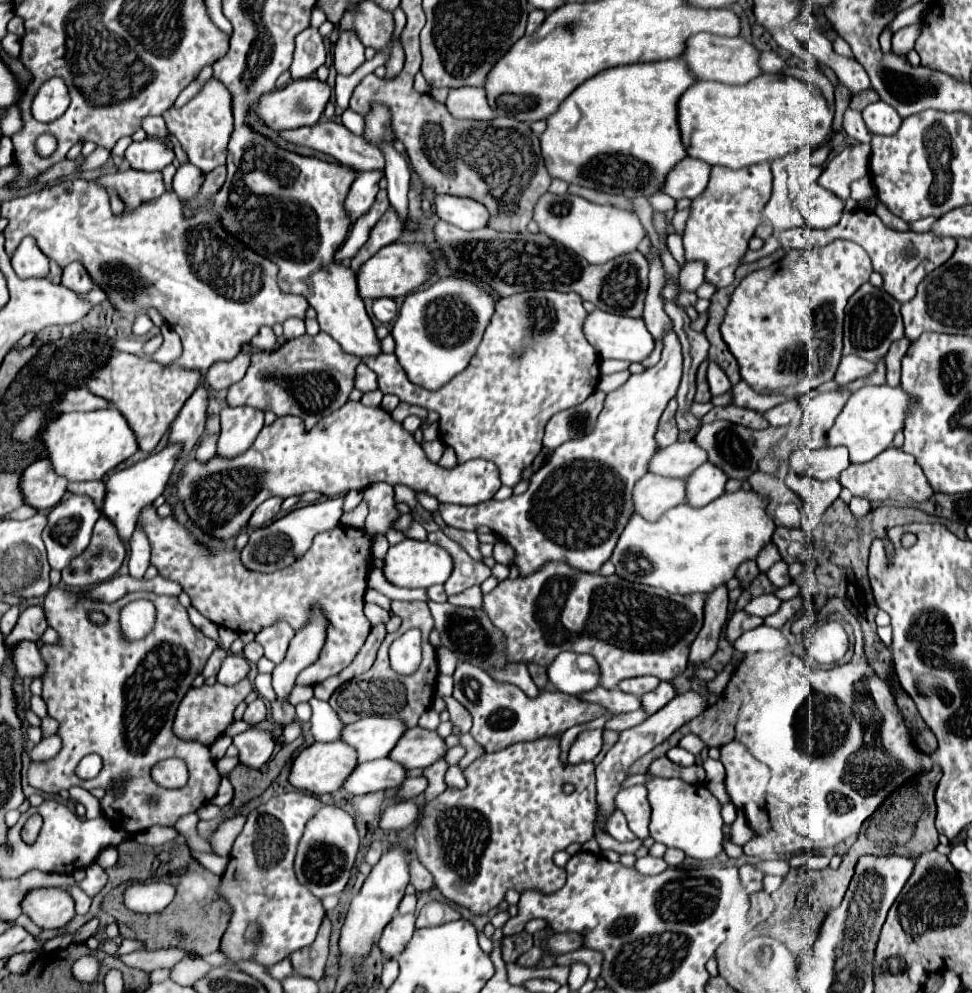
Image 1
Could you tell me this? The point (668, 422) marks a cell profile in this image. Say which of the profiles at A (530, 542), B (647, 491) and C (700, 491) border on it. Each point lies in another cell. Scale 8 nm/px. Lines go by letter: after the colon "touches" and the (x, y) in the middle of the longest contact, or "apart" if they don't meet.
A: touches (658, 423)
B: apart
C: apart

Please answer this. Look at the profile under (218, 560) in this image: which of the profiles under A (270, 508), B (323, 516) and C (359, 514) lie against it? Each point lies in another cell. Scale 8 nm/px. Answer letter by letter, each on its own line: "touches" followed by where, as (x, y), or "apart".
A: apart
B: touches (289, 564)
C: touches (364, 521)

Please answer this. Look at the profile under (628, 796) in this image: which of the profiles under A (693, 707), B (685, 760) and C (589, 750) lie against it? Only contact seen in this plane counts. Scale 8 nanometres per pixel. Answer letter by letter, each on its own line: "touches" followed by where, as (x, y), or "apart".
A: touches (615, 798)
B: apart
C: apart

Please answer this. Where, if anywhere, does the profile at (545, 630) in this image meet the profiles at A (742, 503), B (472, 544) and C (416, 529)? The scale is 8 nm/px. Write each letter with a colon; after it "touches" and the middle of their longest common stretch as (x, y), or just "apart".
A: touches (658, 587)
B: apart
C: apart

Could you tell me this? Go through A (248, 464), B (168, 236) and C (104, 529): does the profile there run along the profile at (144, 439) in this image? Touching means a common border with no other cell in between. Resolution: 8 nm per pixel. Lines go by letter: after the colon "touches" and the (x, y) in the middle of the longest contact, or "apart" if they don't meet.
A: apart
B: touches (189, 369)
C: apart

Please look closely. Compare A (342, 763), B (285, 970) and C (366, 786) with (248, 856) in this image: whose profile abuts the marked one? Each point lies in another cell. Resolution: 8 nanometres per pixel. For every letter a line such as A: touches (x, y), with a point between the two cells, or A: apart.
A: touches (306, 791)
B: touches (279, 961)
C: apart

